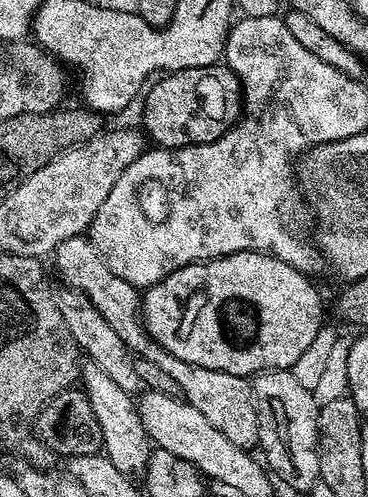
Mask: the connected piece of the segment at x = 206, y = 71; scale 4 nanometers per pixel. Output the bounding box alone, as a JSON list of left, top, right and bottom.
[142,64,243,150]

